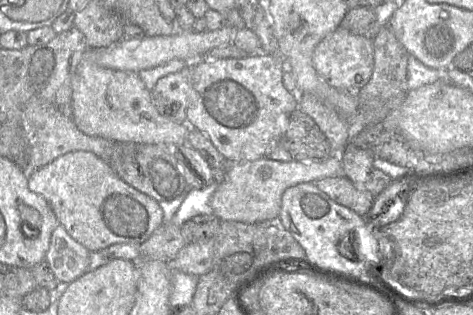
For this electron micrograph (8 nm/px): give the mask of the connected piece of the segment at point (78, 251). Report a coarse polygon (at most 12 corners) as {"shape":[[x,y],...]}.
{"shape":[[58,224],[45,261],[59,282],[88,271],[90,253]]}

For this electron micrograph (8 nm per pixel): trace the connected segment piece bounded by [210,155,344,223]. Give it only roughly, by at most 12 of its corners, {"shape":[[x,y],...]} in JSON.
{"shape":[[339,156],[230,164],[211,197],[222,221],[277,218],[284,191],[344,176]]}

